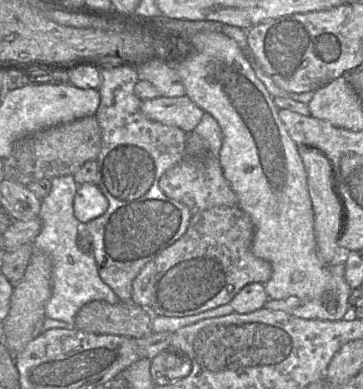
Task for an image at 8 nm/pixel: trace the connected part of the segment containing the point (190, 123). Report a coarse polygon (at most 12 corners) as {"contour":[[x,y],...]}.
{"contour":[[187,96],[141,102],[153,121],[193,132],[205,112]]}

